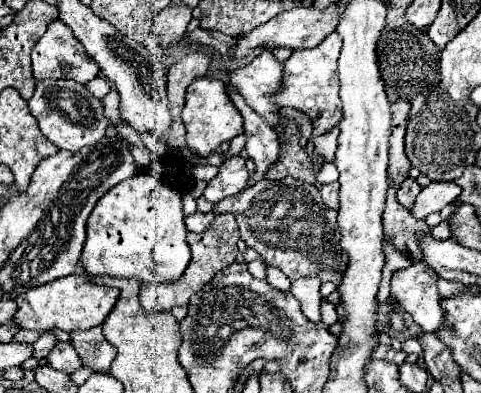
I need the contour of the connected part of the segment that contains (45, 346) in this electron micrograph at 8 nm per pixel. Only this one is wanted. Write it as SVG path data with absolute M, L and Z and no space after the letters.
M43 333L43 335L39 337L39 341L37 341L37 343L33 343L33 347L35 347L33 357L37 357L37 359L47 357L47 355L51 353L53 345L57 345L57 337L55 337L53 333Z

